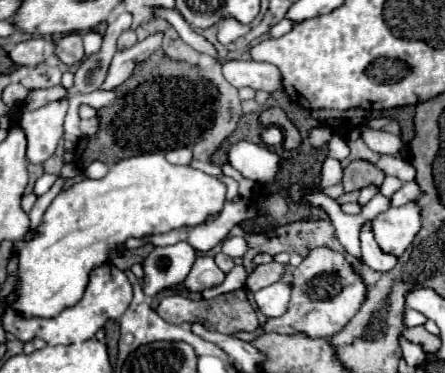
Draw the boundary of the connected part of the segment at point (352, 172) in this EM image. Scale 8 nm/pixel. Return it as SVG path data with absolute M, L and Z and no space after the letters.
M352 161L344 169L344 177L342 177L342 185L344 185L346 193L356 191L356 189L364 189L368 185L380 187L382 181L384 181L384 173L368 161Z

